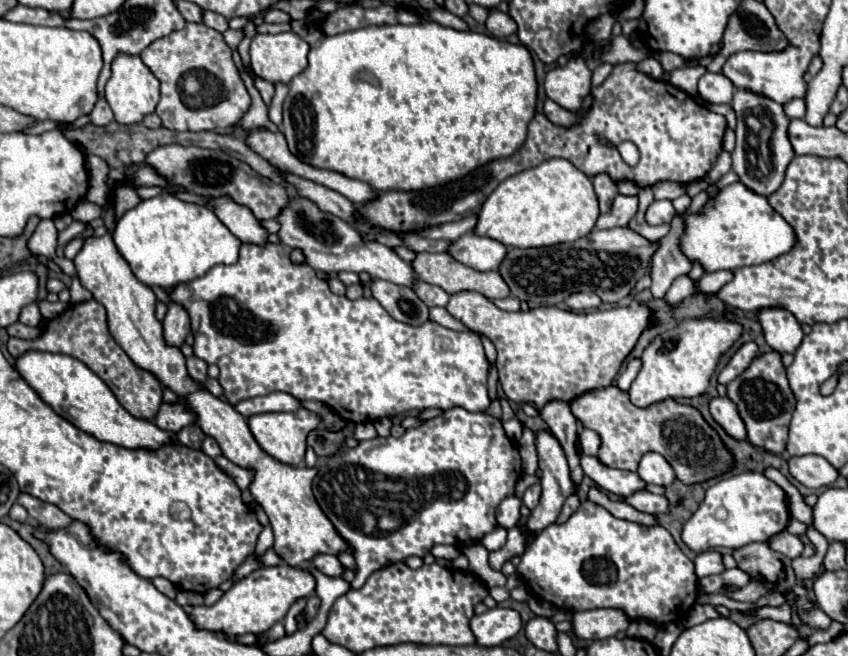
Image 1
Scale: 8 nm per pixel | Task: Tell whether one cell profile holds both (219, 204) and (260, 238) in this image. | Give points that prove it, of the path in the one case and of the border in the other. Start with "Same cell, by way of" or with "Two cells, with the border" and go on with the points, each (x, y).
Same cell, by way of (237, 223)

